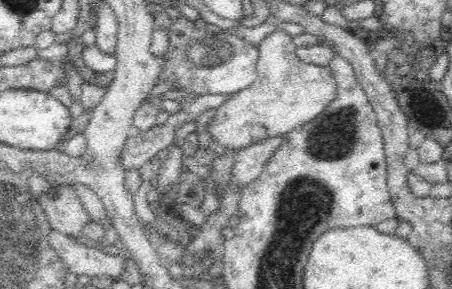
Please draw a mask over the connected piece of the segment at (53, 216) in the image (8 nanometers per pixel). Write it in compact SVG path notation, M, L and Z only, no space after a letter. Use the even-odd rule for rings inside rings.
M70 184L50 186L50 190L36 200L38 204L42 204L46 214L46 224L52 230L84 240L84 226L92 222L92 216L72 188L74 186Z

